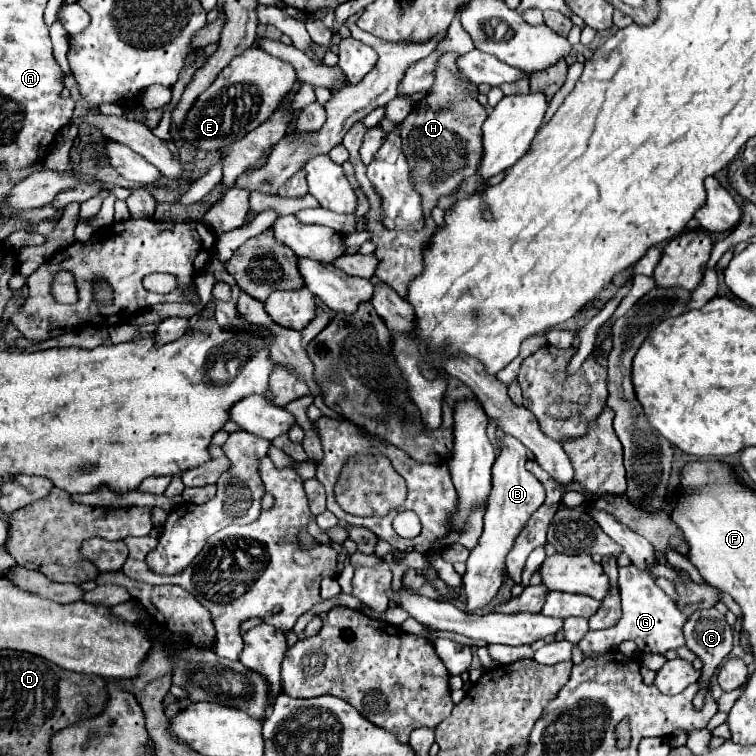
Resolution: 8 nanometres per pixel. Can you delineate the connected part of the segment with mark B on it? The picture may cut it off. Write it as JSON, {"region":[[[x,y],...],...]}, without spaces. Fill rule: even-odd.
{"region":[[[504,435],[500,439],[500,453],[496,457],[496,463],[492,467],[492,491],[488,497],[488,509],[484,515],[484,533],[476,545],[476,549],[470,551],[470,557],[466,561],[466,573],[462,575],[464,591],[466,591],[466,607],[470,611],[486,607],[498,593],[502,585],[502,571],[508,551],[512,549],[512,541],[516,539],[518,531],[526,525],[528,517],[544,503],[544,487],[532,473],[524,469],[524,463],[528,459],[528,449],[512,437]]]}

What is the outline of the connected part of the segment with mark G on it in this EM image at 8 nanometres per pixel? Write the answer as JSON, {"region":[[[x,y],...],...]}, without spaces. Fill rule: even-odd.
{"region":[[[628,565],[628,567],[620,567],[620,577],[618,577],[618,587],[620,587],[620,595],[622,595],[622,617],[620,621],[596,635],[596,641],[600,637],[598,647],[600,649],[582,649],[586,653],[600,653],[600,651],[608,651],[608,649],[616,649],[622,641],[634,641],[638,643],[638,649],[642,653],[666,653],[670,649],[678,649],[682,647],[684,641],[684,623],[688,621],[688,617],[676,607],[676,603],[654,583],[652,575],[648,575],[646,571],[640,571],[636,565]]]}

